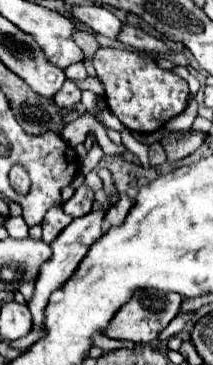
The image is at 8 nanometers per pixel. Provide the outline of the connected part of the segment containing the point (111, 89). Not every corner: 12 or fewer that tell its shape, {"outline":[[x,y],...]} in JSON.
{"outline":[[98,48],[108,110],[152,134],[188,106],[188,84],[148,52]]}

